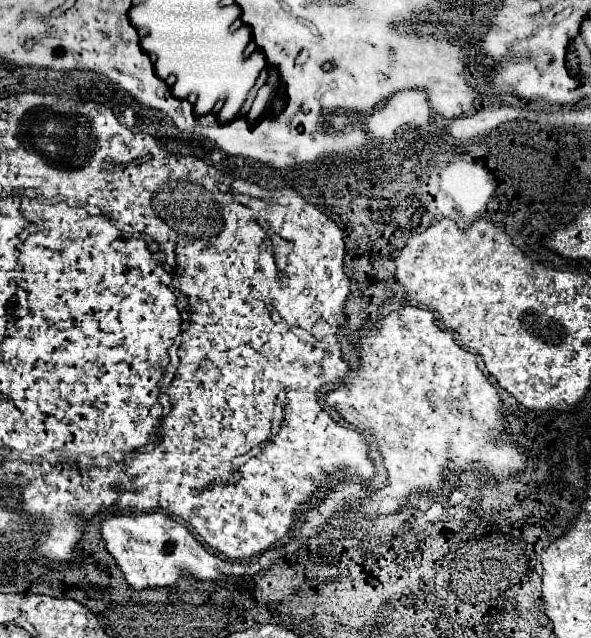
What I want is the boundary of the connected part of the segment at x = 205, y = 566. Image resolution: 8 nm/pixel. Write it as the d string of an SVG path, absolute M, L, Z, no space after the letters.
M162 512L106 516L100 522L100 534L126 582L136 590L144 590L148 586L172 586L180 578L182 570L190 572L198 580L220 580L230 570L230 562L209 553L182 524Z

